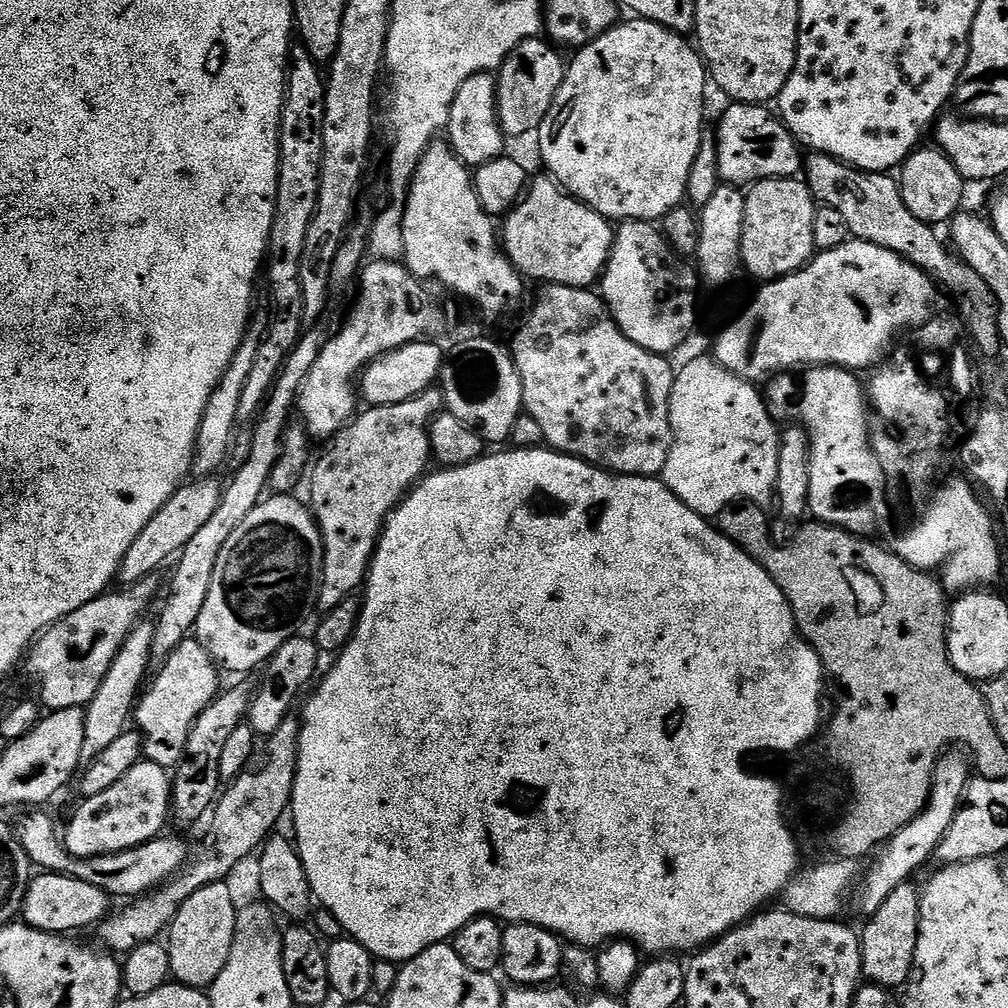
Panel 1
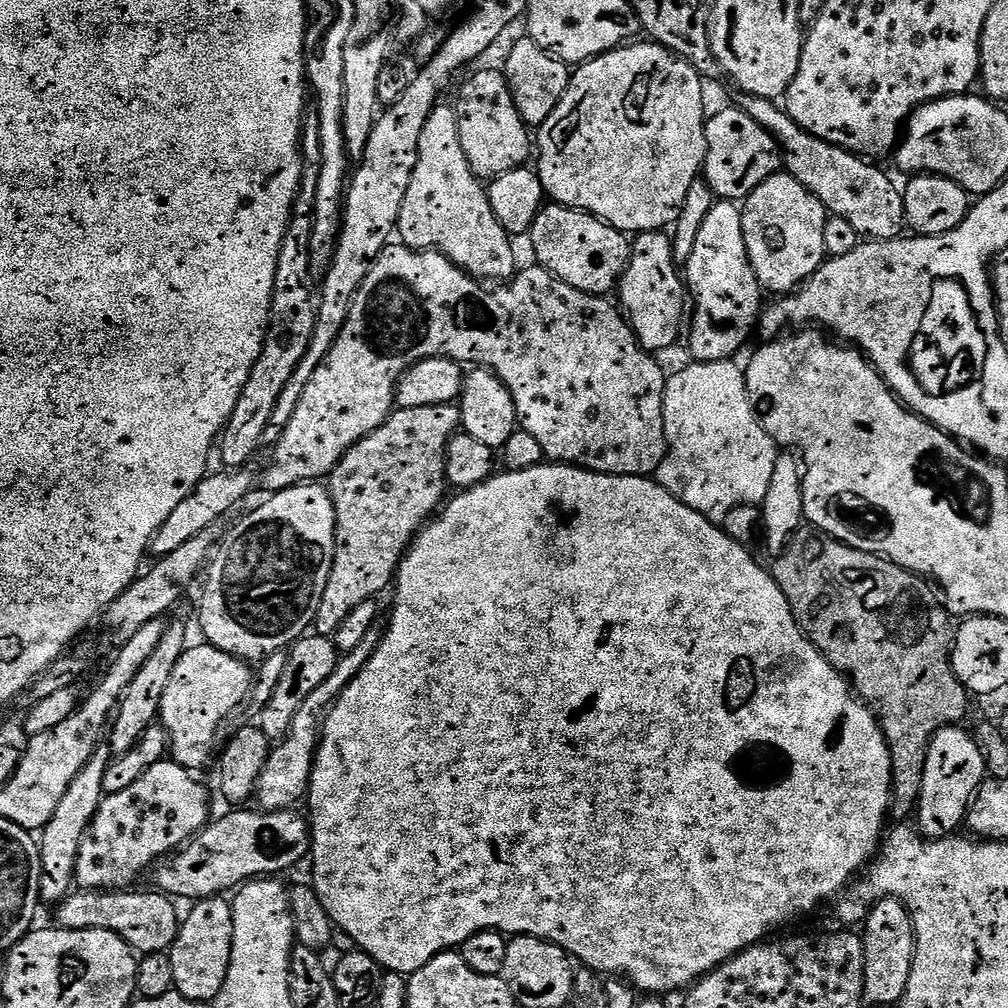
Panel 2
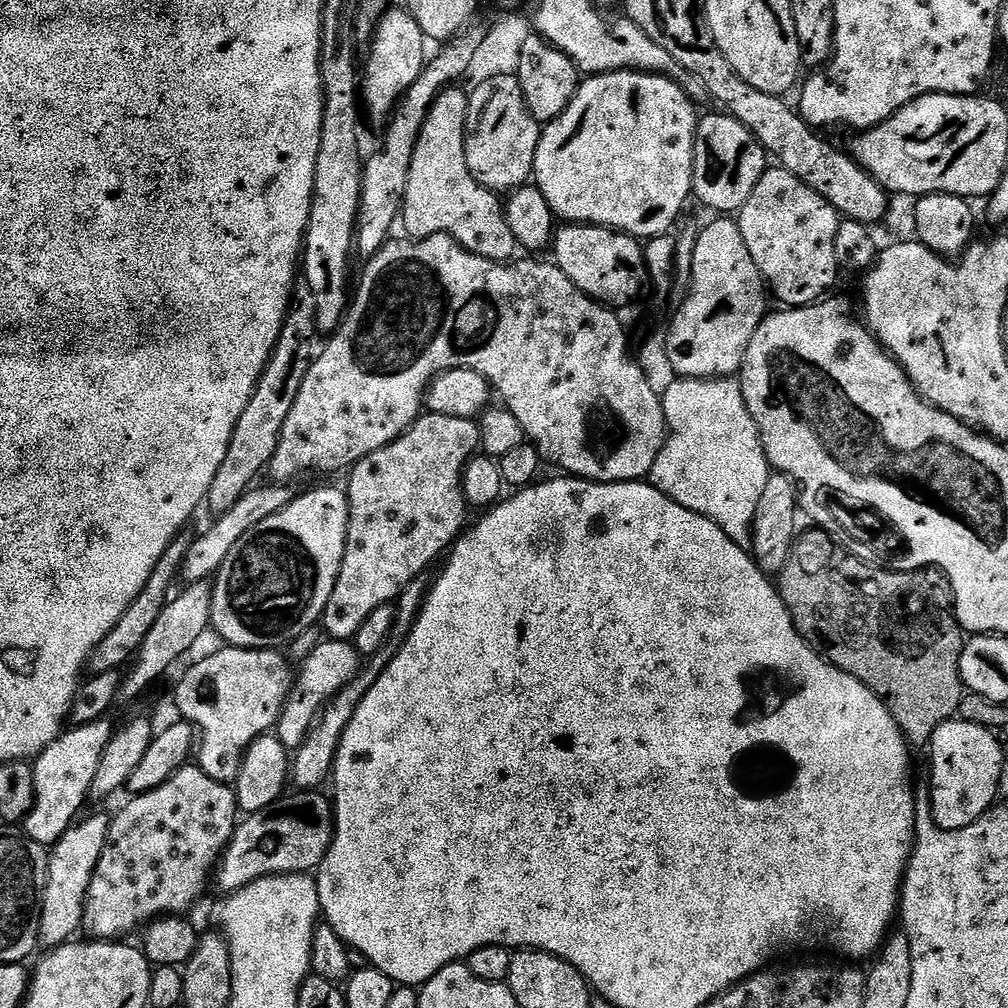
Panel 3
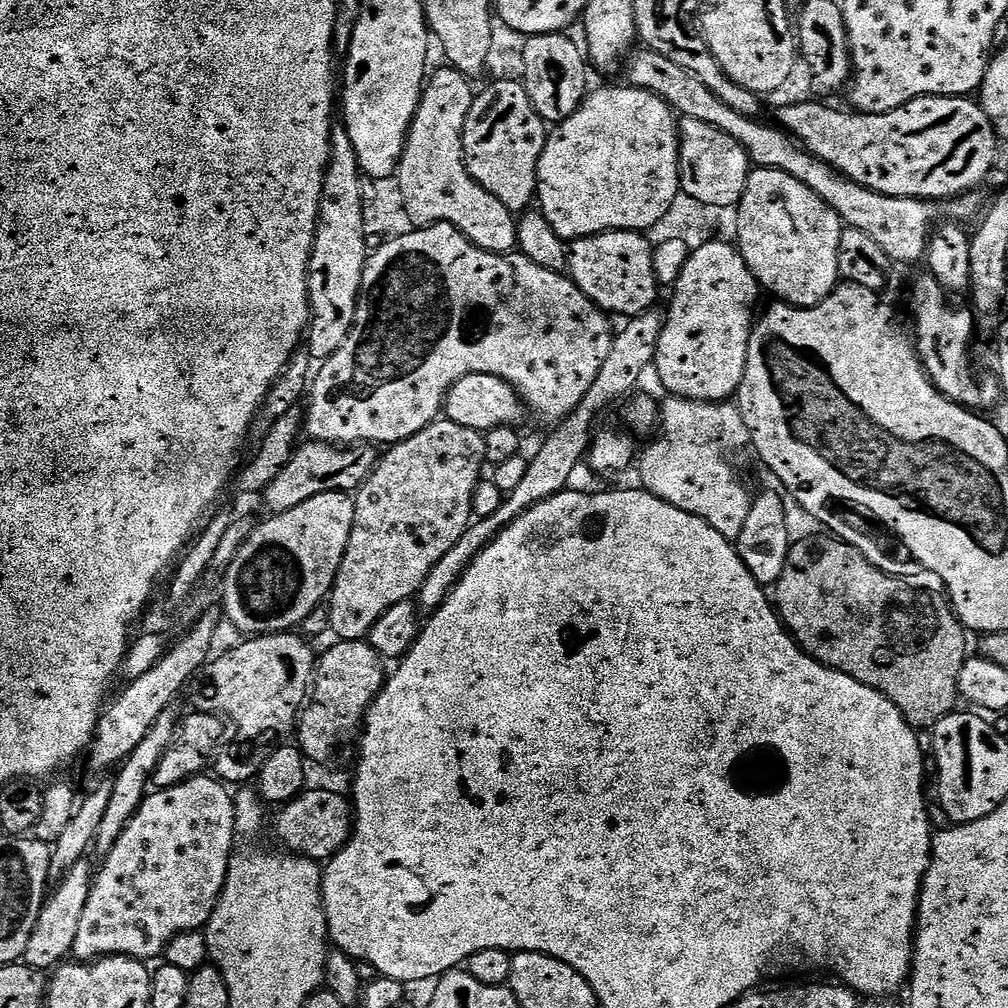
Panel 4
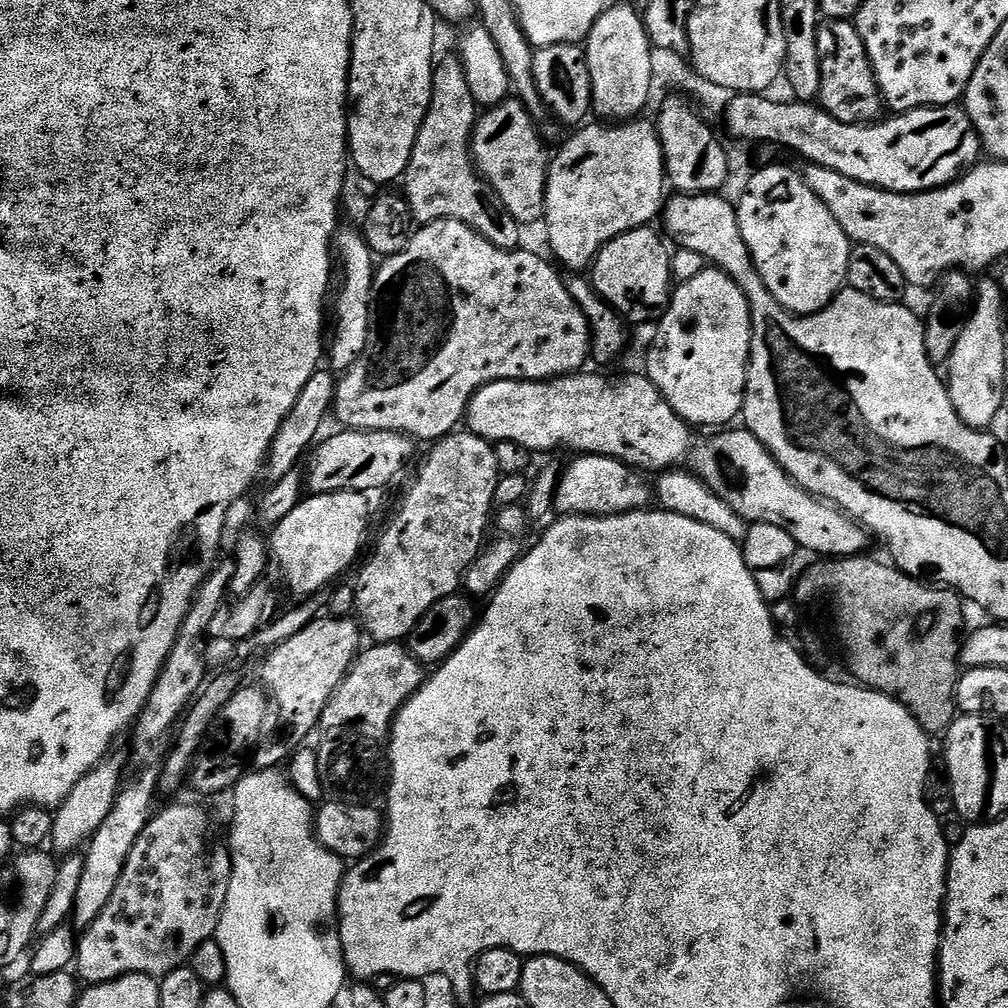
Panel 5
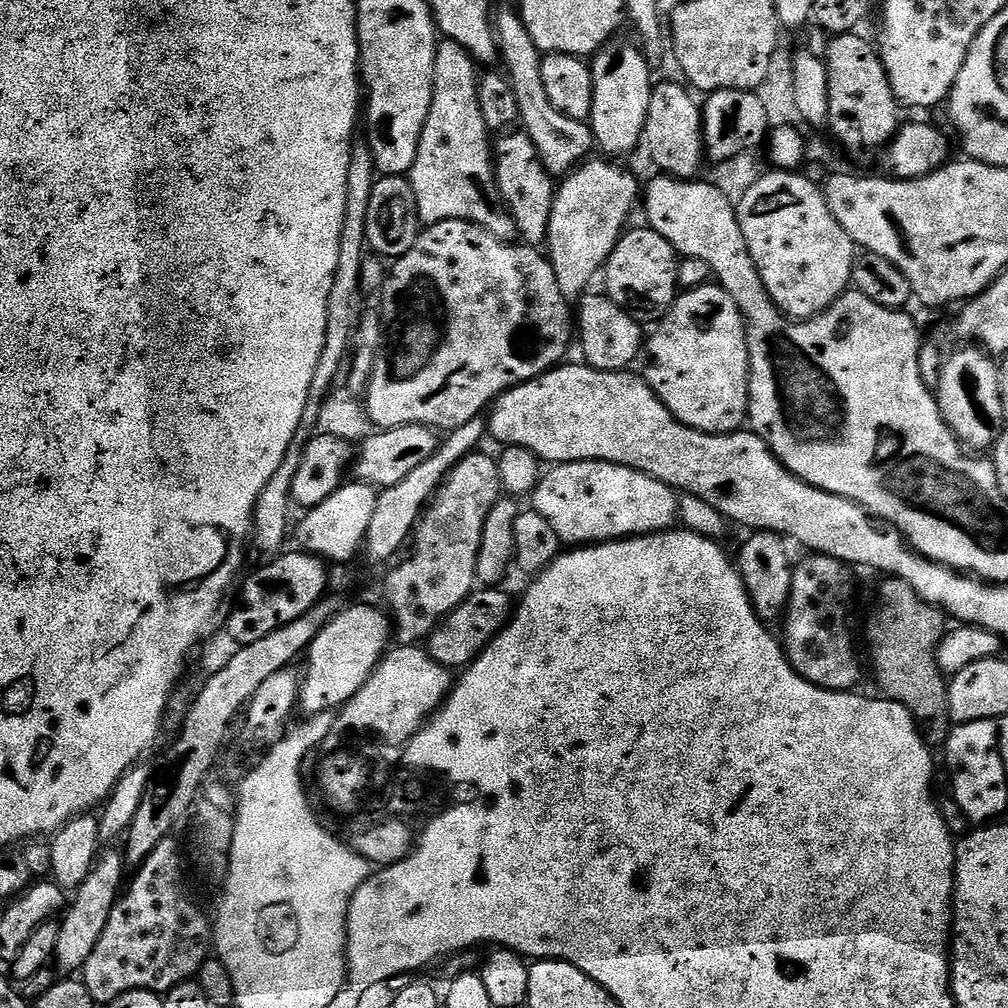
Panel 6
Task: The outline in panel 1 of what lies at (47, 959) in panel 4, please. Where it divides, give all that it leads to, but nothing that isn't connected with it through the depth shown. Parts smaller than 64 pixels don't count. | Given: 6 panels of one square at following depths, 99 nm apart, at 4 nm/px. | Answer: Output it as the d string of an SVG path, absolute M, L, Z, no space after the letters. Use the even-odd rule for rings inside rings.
M144 618L134 626L134 630L130 630L110 670L106 670L106 678L102 678L102 686L98 686L98 694L94 694L94 698L84 708L86 735L82 737L81 765L92 764L94 758L98 758L98 754L102 754L102 750L106 750L106 746L110 746L110 742L115 742L129 727L136 702L140 699L140 693L149 679L150 669L154 664L152 647L155 629L155 623L151 619Z

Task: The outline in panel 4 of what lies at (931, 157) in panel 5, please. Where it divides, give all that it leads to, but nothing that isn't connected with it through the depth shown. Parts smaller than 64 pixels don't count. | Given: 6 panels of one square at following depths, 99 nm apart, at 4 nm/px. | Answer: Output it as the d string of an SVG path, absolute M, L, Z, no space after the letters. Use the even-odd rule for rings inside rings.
M920 96L917 100L912 100L906 106L902 106L898 110L890 110L886 114L866 114L855 110L847 110L843 112L840 108L831 108L831 103L820 102L824 104L788 104L780 112L780 120L778 124L783 131L789 136L795 138L803 147L807 148L813 156L818 157L823 164L829 164L831 168L841 172L848 179L853 180L856 184L861 184L863 188L869 188L875 192L881 192L887 196L911 196L913 198L927 198L933 202L941 202L940 200L948 200L959 198L965 194L971 193L971 188L976 188L988 175L992 172L992 167L996 164L996 144L998 145L998 137L994 126L990 122L990 118L980 107L975 99L965 98L962 96Z

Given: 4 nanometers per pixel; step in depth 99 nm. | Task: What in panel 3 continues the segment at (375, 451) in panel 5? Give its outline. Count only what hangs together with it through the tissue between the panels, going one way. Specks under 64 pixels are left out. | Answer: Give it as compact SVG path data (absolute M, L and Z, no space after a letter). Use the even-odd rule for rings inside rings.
M267 483L253 486L244 492L242 498L238 498L238 502L234 502L234 506L230 506L230 510L215 517L211 521L213 524L189 548L186 548L184 562L178 573L179 579L181 581L184 579L185 585L196 584L199 580L215 577L216 573L220 571L222 562L226 562L226 554L230 554L230 546L234 546L234 542L238 542L238 538L242 538L242 534L246 534L246 530L258 526L258 522L262 522L262 518L270 518L270 514L278 514L278 510L282 510L298 495L297 489L292 489L291 483Z

